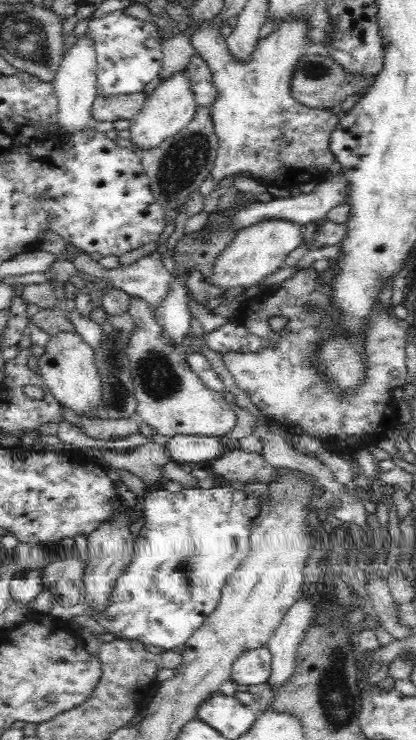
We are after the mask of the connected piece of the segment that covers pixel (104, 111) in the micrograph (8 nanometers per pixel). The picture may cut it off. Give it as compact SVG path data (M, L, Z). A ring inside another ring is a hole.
M136 92L133 95L110 96L109 99L96 98L91 115L92 123L101 121L132 121L146 105L147 94Z

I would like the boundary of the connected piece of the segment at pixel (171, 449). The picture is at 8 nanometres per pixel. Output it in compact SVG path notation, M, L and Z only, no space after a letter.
M178 434L167 442L166 452L169 460L177 464L189 462L193 467L204 465L207 461L218 459L228 451L227 447L224 447L222 437Z

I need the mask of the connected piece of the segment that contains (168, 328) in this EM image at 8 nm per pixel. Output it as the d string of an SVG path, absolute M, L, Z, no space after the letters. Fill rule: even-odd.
M179 268L181 279L172 277L172 284L168 290L168 296L164 298L164 302L158 306L158 310L154 312L154 316L158 319L158 323L162 325L164 333L178 345L184 334L188 333L190 328L191 313L186 306L186 297L184 297L184 289L182 283L185 283L185 272Z

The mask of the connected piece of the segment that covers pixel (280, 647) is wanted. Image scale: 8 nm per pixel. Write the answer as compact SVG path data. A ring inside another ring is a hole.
M307 600L296 602L287 610L283 622L268 640L267 647L273 658L267 680L269 687L271 684L282 686L288 677L294 676L295 650L308 634L314 620L310 607L311 604L307 604Z

